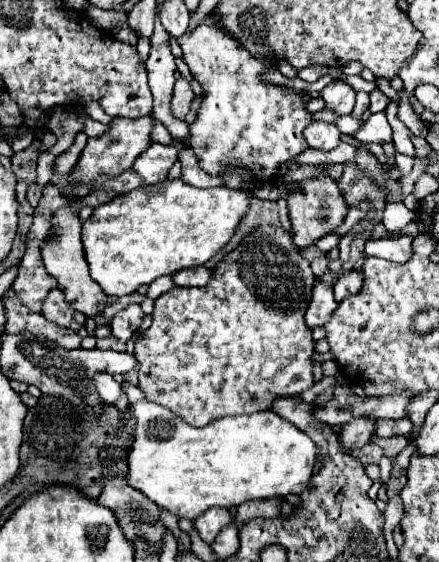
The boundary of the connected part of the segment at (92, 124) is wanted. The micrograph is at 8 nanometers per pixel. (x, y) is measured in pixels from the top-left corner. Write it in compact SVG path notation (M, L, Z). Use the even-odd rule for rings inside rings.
M87 118L87 122L85 122L85 130L83 130L83 132L87 132L87 136L99 138L99 136L103 136L107 130L109 130L107 124L101 124L101 122L95 122L93 118Z

